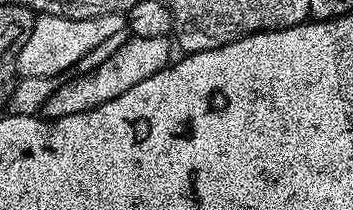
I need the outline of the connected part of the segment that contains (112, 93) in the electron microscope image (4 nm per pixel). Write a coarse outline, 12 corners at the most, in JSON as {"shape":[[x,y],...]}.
{"shape":[[131,35],[62,79],[41,116],[87,113],[171,64],[170,37]]}

